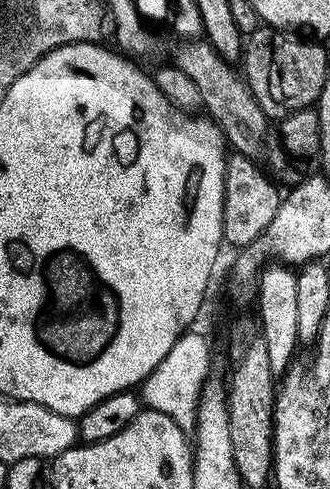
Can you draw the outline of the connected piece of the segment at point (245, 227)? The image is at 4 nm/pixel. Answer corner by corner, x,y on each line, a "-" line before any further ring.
232,152
227,155
224,164
222,228
224,242
236,246
235,248
243,248
258,241
266,232
270,220
274,220
274,212
278,212
280,207
281,187
263,169
256,170
254,163
256,162
251,157

